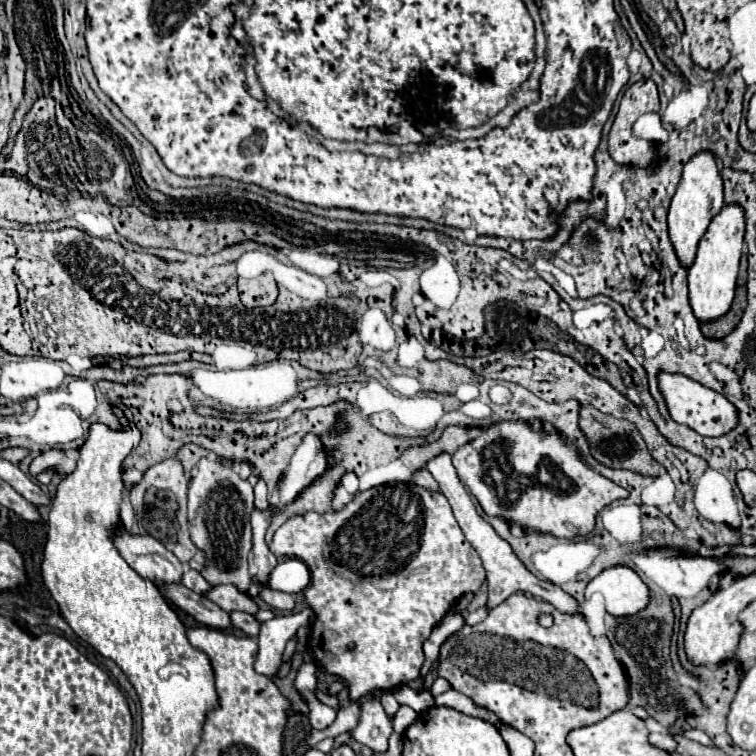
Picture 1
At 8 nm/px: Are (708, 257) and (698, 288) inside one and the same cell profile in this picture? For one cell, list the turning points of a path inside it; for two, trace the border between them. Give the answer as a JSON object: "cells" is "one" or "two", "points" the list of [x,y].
{"cells":"one","points":[[702,274]]}

